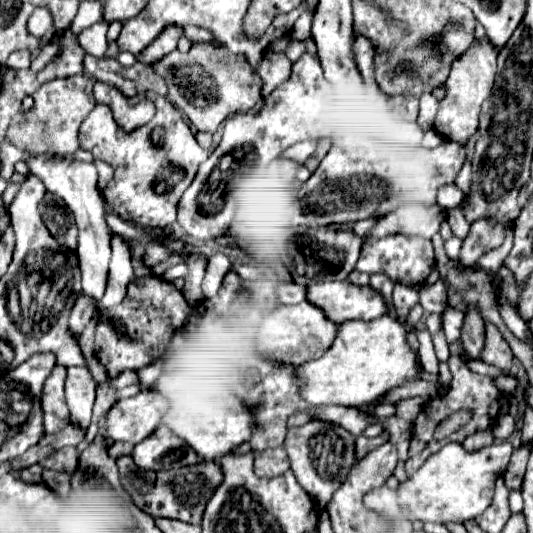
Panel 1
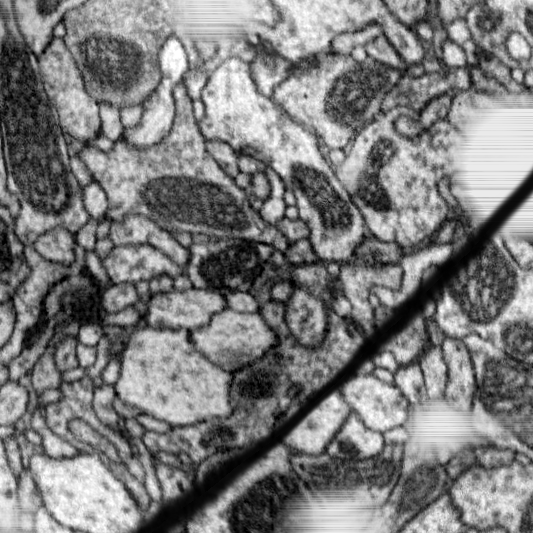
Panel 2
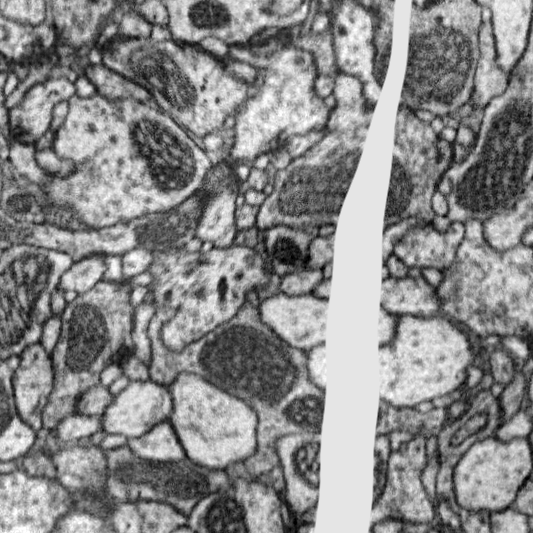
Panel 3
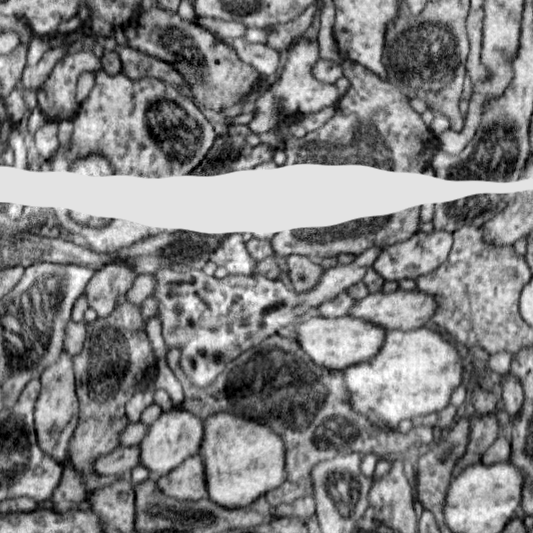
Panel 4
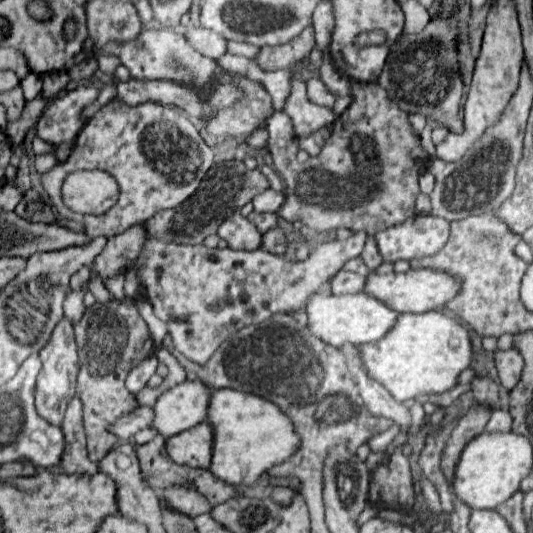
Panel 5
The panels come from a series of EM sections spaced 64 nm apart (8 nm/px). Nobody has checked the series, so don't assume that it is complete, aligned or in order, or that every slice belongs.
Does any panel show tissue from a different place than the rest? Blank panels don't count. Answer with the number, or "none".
none

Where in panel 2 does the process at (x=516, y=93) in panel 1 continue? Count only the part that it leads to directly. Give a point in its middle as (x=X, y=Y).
(x=33, y=146)

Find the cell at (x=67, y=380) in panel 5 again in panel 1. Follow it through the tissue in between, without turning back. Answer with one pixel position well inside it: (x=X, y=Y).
(x=56, y=414)

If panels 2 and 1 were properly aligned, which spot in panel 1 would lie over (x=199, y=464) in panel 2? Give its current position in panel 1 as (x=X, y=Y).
(x=356, y=439)

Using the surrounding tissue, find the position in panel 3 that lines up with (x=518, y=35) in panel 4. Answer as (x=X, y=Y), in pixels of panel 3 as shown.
(x=530, y=42)

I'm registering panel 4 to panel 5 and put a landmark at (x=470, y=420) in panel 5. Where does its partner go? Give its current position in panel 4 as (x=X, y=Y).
(x=469, y=447)

